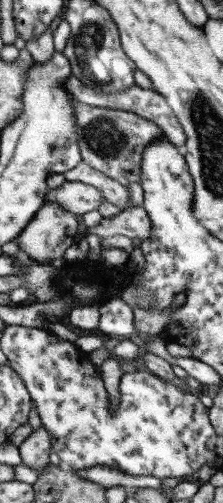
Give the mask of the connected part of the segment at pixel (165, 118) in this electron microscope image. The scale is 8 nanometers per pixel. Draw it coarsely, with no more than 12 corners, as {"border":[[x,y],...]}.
{"border":[[71,75],[77,101],[134,112],[158,124],[173,144],[188,134],[166,98],[136,85],[103,93]]}

